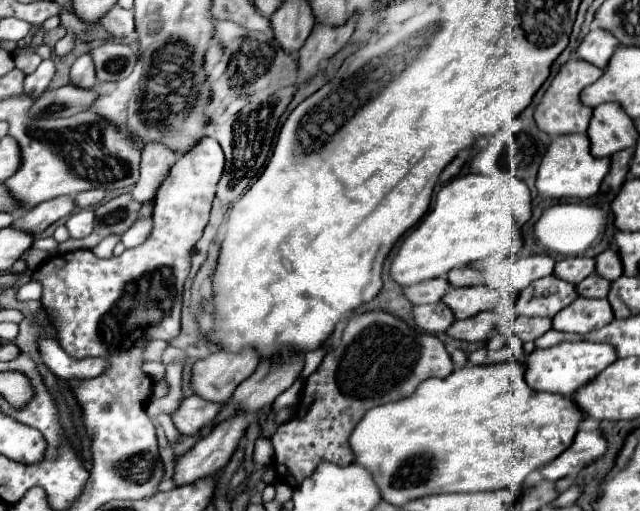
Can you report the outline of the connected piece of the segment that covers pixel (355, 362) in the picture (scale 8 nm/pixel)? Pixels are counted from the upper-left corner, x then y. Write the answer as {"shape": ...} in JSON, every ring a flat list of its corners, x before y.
{"shape":[[365,311,357,313,345,327,341,345,331,349,323,363,317,367,317,371,305,381,305,391,301,395,299,409,293,419,279,425,275,437,271,437,273,449,275,449,275,473,277,477,289,485,297,487,305,477,313,473,313,469,319,465,319,461,331,461,337,465,349,465,353,461,353,451,349,447,349,435,359,423,359,419,365,415,367,409,375,405,383,405,389,401,399,401,409,397,417,385,429,377,447,377,453,371,453,361,449,353,445,351,443,343,431,335,413,329,399,317,387,313,387,311]]}

